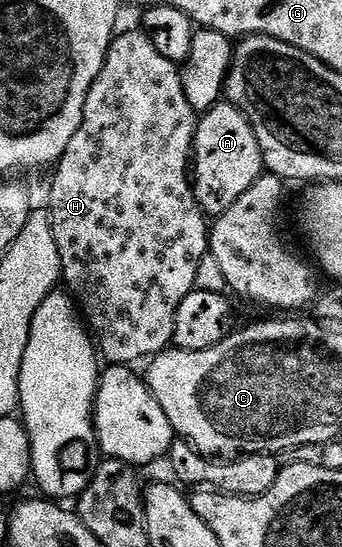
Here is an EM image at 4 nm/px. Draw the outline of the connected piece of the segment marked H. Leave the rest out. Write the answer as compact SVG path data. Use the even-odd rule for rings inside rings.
M142 30L127 31L124 35L123 32L116 34L107 50L105 65L97 81L93 81L91 92L85 101L81 129L73 133L73 141L69 141L65 153L54 168L56 171L51 179L51 207L49 206L53 241L57 241L61 257L62 282L75 300L86 326L93 332L98 350L108 364L135 365L138 359L150 360L160 351L166 351L172 346L177 309L181 301L185 301L185 297L189 297L189 293L195 290L197 265L201 265L201 257L209 254L209 219L195 200L193 179L189 174L193 163L196 126L197 113L193 105L189 105L189 97L185 97L183 76L176 63L161 57L161 53L157 53L157 45L153 45L151 38Z

